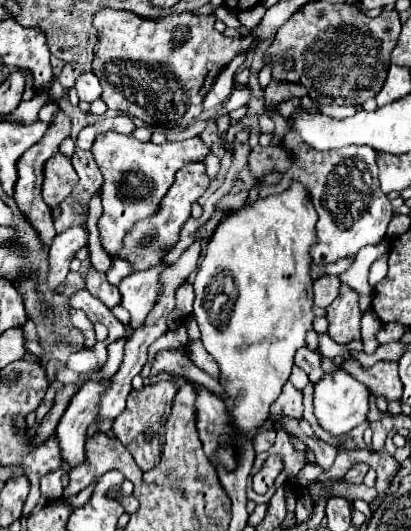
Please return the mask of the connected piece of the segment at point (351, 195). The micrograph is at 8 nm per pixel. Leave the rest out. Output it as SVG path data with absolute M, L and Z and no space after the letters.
M285 138L283 144L293 152L293 168L283 172L281 182L275 186L261 186L259 196L269 196L285 190L289 182L299 180L309 188L313 204L319 214L317 236L319 242L313 248L313 261L328 265L359 252L367 244L377 244L385 238L387 224L393 218L391 202L379 188L379 168L377 168L377 150L369 146L345 146L341 150L319 152L311 146L305 146L299 138Z

